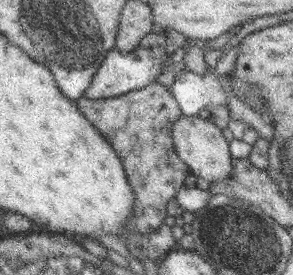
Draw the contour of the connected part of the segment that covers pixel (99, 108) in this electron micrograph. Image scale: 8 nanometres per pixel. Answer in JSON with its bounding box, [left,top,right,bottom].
[74,82,190,236]

